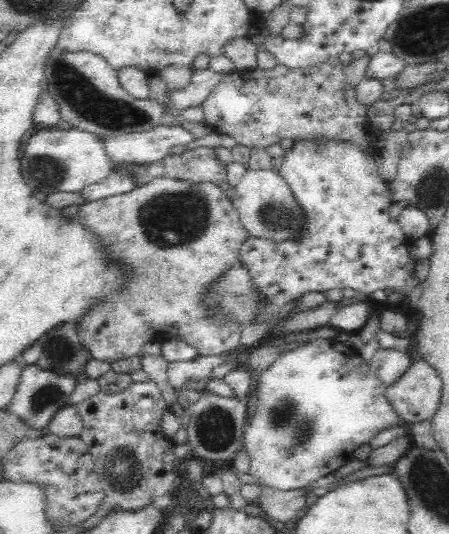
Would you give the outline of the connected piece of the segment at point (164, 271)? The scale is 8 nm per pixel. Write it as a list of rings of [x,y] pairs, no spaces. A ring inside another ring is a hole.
[[[164,177],[154,179],[151,183],[140,185],[126,194],[114,195],[98,201],[84,202],[79,205],[79,218],[82,226],[86,230],[90,230],[92,234],[98,236],[100,246],[103,247],[105,253],[110,255],[112,259],[120,259],[120,263],[126,269],[126,277],[128,281],[124,285],[124,291],[112,293],[108,295],[108,299],[102,299],[106,303],[94,305],[88,309],[86,315],[74,319],[76,331],[78,331],[79,340],[82,345],[90,352],[93,359],[105,361],[109,364],[134,356],[142,355],[142,347],[147,343],[166,341],[168,337],[180,337],[182,341],[188,343],[198,350],[200,356],[220,355],[220,353],[228,353],[232,349],[236,349],[240,344],[240,335],[244,328],[243,323],[229,319],[227,315],[223,315],[221,311],[215,311],[213,307],[207,307],[203,299],[207,296],[209,289],[237,262],[237,258],[243,243],[250,237],[248,231],[244,229],[239,218],[239,213],[232,203],[227,199],[224,191],[218,185],[204,181],[202,183],[189,183],[188,181],[176,181],[174,179],[166,179]]]

